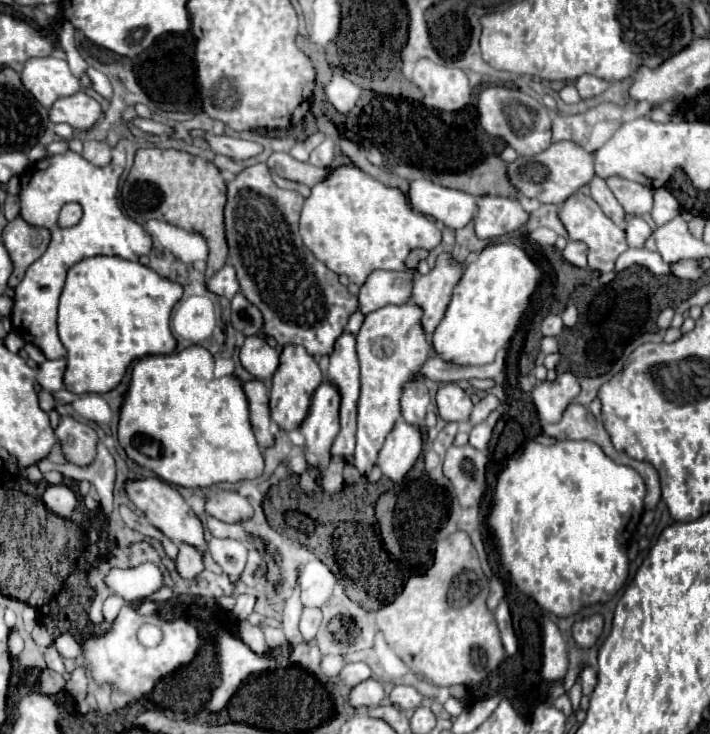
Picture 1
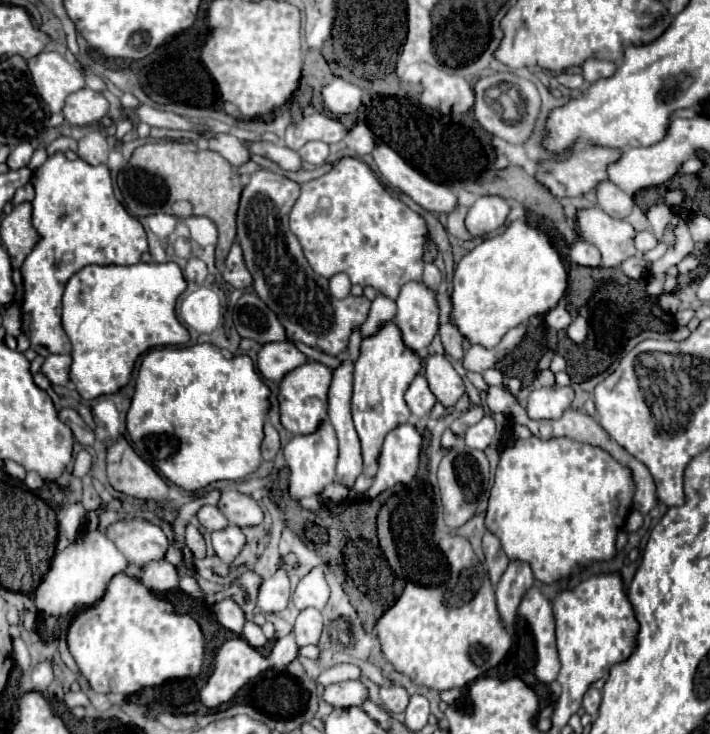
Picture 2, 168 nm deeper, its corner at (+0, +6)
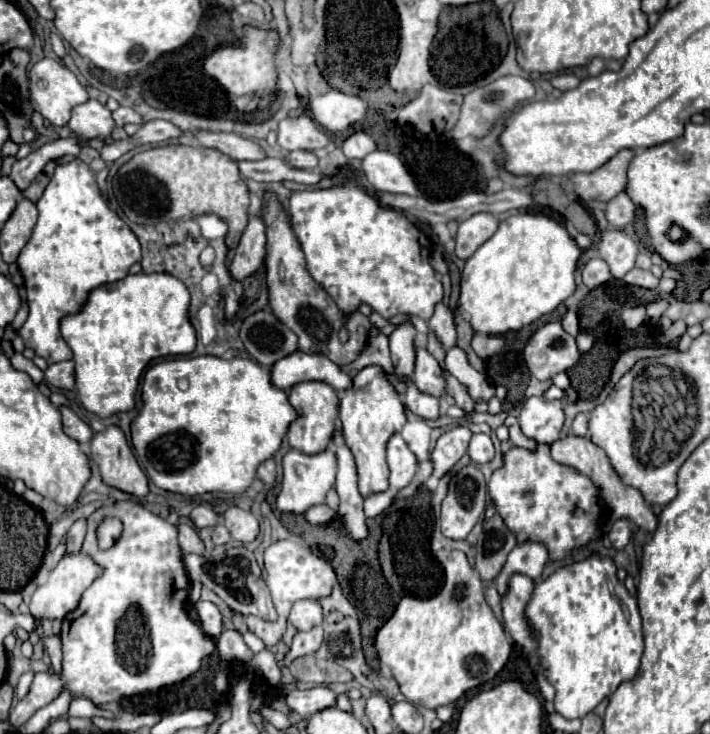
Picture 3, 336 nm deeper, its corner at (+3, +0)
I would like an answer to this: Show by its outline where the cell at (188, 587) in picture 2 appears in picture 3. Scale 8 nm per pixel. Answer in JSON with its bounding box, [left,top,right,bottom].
[195,601,223,639]

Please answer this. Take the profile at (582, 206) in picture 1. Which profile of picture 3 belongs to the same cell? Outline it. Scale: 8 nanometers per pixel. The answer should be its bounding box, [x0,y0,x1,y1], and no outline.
[597,231,637,279]

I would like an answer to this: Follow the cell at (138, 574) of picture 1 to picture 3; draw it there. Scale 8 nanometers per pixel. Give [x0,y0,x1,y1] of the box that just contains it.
[29,553,101,619]

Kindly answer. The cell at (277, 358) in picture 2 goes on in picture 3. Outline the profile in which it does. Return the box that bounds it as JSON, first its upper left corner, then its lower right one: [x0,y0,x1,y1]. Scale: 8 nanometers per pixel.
[271,351,351,391]

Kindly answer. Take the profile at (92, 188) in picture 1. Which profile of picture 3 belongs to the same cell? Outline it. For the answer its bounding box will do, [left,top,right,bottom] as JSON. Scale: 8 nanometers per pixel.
[17,159,141,365]

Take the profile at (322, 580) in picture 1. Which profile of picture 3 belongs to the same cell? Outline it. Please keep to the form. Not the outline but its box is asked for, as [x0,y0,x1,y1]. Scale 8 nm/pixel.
[289,599,323,631]

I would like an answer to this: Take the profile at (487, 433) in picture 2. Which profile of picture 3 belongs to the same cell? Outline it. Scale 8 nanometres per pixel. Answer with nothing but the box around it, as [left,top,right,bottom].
[469,435,495,463]

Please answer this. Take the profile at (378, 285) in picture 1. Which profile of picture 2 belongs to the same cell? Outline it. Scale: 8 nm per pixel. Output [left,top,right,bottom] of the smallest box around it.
[362,293,396,335]

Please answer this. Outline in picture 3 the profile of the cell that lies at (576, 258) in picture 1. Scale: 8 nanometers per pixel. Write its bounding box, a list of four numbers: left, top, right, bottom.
[581,257,611,289]

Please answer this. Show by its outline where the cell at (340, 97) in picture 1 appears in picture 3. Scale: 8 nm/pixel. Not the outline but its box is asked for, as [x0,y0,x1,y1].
[309,91,367,131]

